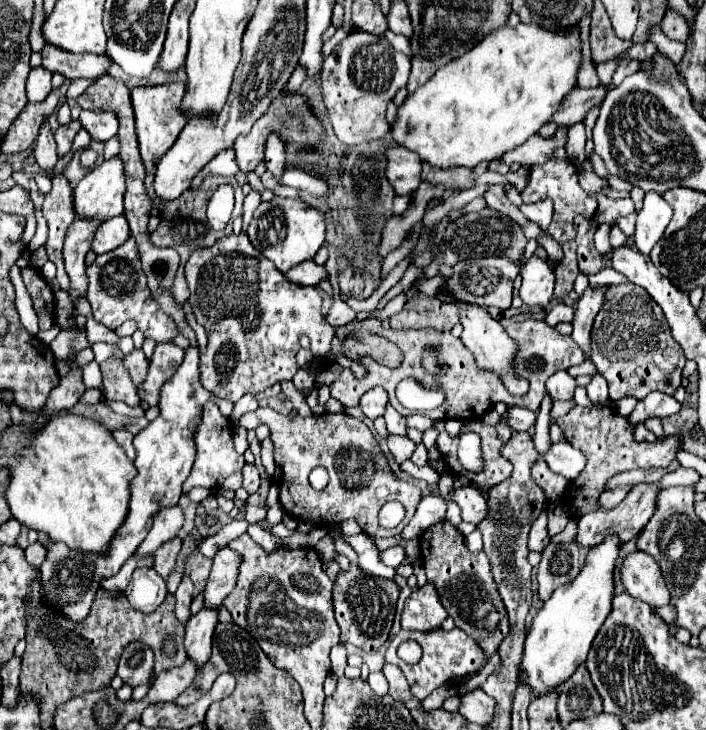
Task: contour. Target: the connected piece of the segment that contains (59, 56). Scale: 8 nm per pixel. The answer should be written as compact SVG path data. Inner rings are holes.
M46 44L42 50L42 68L50 70L52 74L58 72L68 80L98 78L108 72L110 62L112 60L106 54L72 54L52 44Z

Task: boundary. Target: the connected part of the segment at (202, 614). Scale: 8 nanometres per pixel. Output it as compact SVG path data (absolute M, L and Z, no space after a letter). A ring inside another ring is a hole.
M202 608L196 616L192 616L186 622L186 634L184 634L186 654L190 660L194 660L196 666L206 664L206 660L210 658L212 634L216 622L218 622L218 610L208 608Z

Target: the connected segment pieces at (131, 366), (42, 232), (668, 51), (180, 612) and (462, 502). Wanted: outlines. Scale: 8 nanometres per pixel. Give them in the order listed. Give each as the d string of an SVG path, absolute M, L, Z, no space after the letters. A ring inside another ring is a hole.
M134 350L130 356L124 356L124 366L128 368L132 382L136 386L142 384L142 380L146 380L146 372L148 372L148 358L144 356L142 350Z
M36 210L36 218L38 218L38 230L36 230L34 238L28 242L28 252L30 254L34 254L34 250L38 250L46 242L46 236L48 236L48 228L46 228L46 222L44 222L40 210Z
M656 28L656 30L652 32L650 42L654 42L654 44L658 46L658 52L660 52L662 56L666 56L666 58L668 58L670 62L674 62L674 64L678 64L678 62L682 60L684 52L686 52L686 44L684 44L684 42L674 42L674 40L662 36L660 28Z
M188 576L182 578L174 598L176 598L176 618L184 624L188 618L190 618L190 602L192 602L192 580Z
M470 486L454 488L452 490L452 498L462 508L462 520L464 522L480 524L486 518L486 500L484 500L484 496L478 490L474 490Z

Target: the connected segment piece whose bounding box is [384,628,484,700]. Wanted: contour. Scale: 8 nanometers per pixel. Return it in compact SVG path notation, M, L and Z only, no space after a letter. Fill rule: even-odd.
M438 628L438 630L426 632L426 634L424 634L424 632L408 632L408 630L402 630L396 638L392 638L392 642L390 642L388 650L386 650L384 660L390 662L390 664L396 664L396 666L404 672L404 676L406 676L410 688L412 688L412 694L414 694L418 700L424 700L432 690L436 690L438 686L442 686L442 684L446 684L446 682L458 684L468 672L478 672L478 670L484 666L484 654L482 654L482 650L478 648L478 644L474 644L474 640L472 640L468 634L464 634L460 628L454 628L454 630L450 630L450 632ZM404 640L414 640L414 642L420 644L420 648L422 648L422 658L420 658L420 662L416 662L416 664L406 664L404 660L398 658L396 650L398 650L398 646L400 646Z

